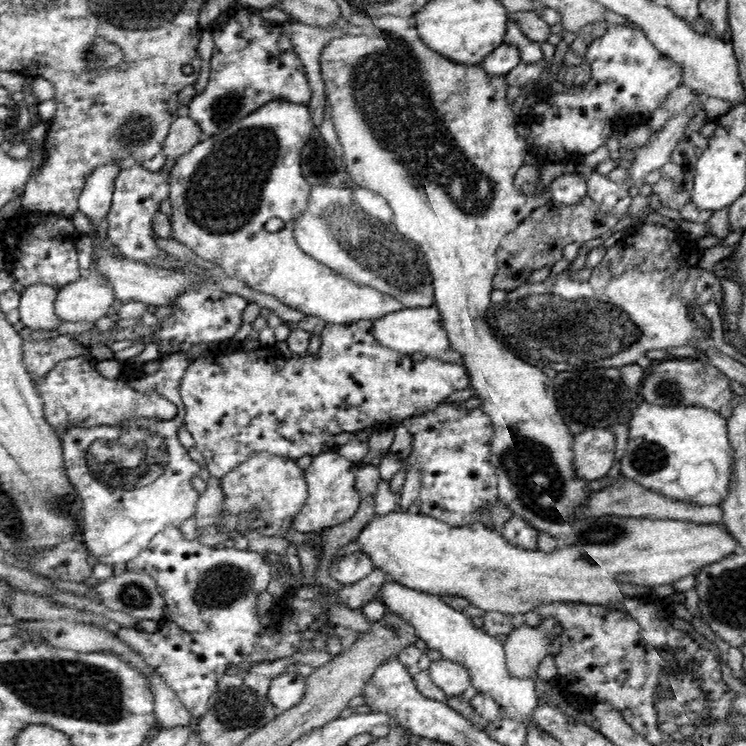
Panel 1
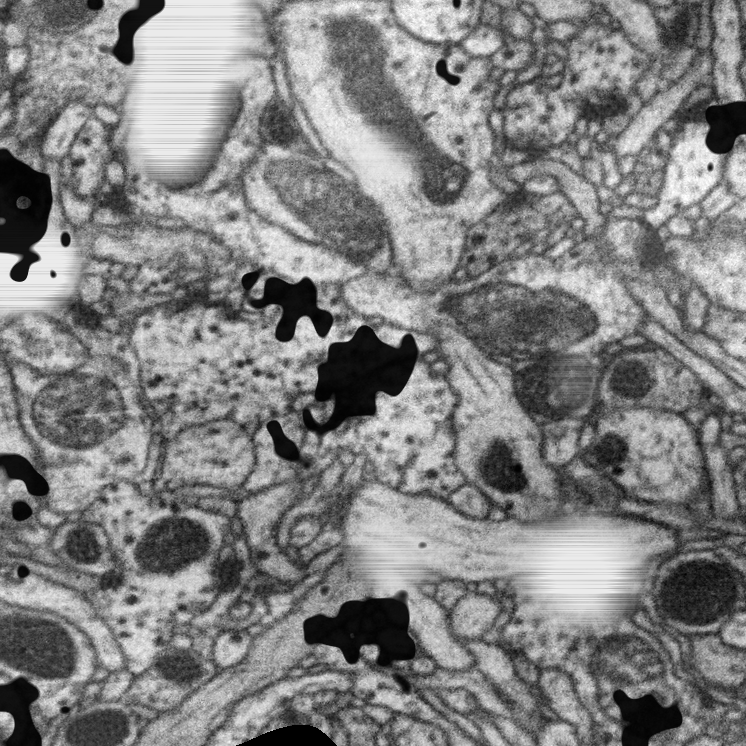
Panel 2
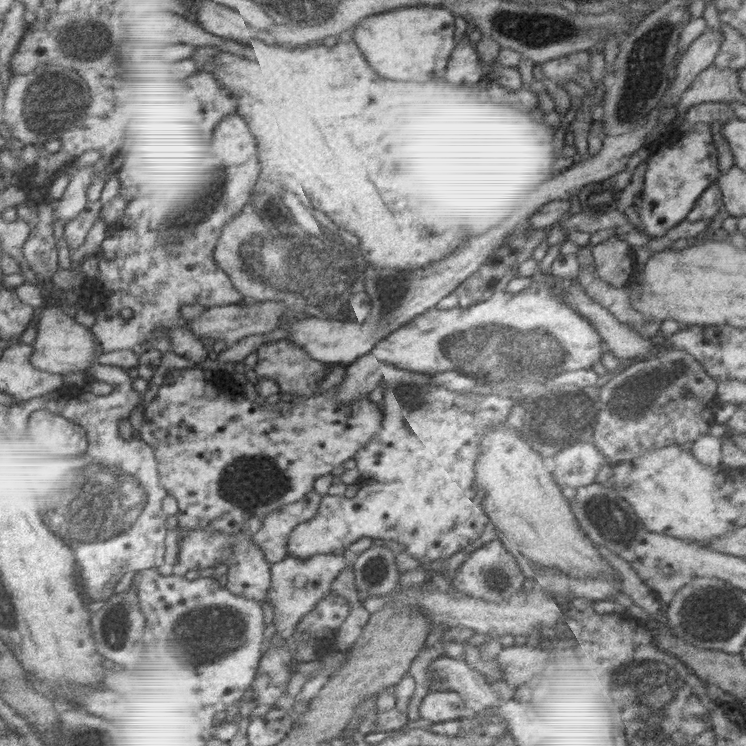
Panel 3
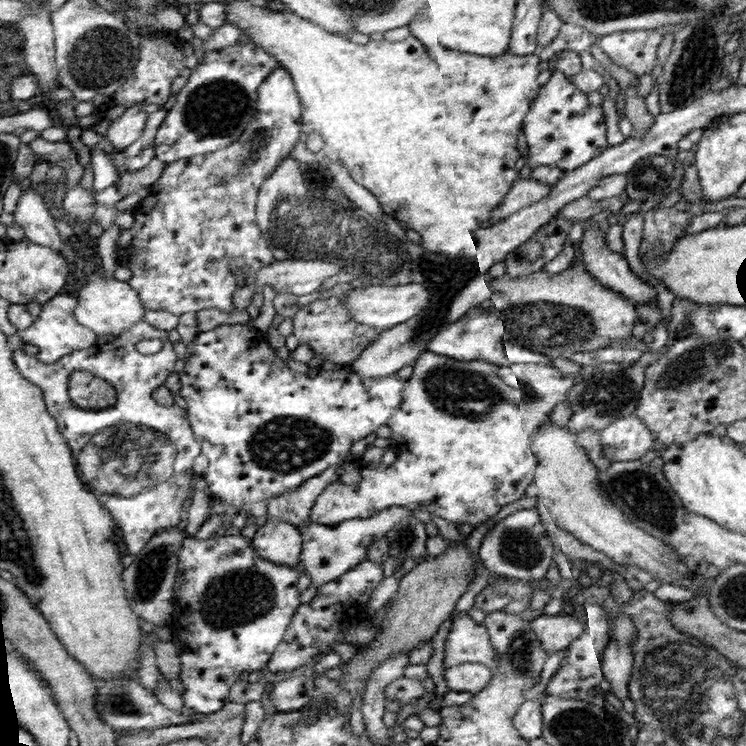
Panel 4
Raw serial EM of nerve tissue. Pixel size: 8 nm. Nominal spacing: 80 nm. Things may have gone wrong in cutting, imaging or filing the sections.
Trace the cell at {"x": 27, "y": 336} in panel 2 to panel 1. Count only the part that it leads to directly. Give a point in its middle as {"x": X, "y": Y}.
{"x": 75, "y": 394}

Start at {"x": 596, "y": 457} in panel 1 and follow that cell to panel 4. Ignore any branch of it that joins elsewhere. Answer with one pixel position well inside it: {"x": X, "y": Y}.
{"x": 628, "y": 439}

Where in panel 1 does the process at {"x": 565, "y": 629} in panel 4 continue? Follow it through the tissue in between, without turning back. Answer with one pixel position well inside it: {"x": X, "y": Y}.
{"x": 527, "y": 647}

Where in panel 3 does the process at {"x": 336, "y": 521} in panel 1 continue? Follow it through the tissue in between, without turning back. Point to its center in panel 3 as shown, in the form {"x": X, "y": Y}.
{"x": 273, "y": 538}

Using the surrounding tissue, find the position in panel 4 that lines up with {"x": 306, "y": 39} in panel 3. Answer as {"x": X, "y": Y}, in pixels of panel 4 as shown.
{"x": 370, "y": 30}

